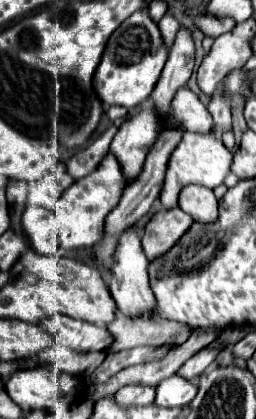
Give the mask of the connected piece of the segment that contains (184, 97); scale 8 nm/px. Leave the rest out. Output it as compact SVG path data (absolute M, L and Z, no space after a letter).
M186 86L174 94L170 112L166 116L170 116L170 120L176 120L182 132L200 132L202 134L202 132L210 132L212 128L212 116L208 108Z

